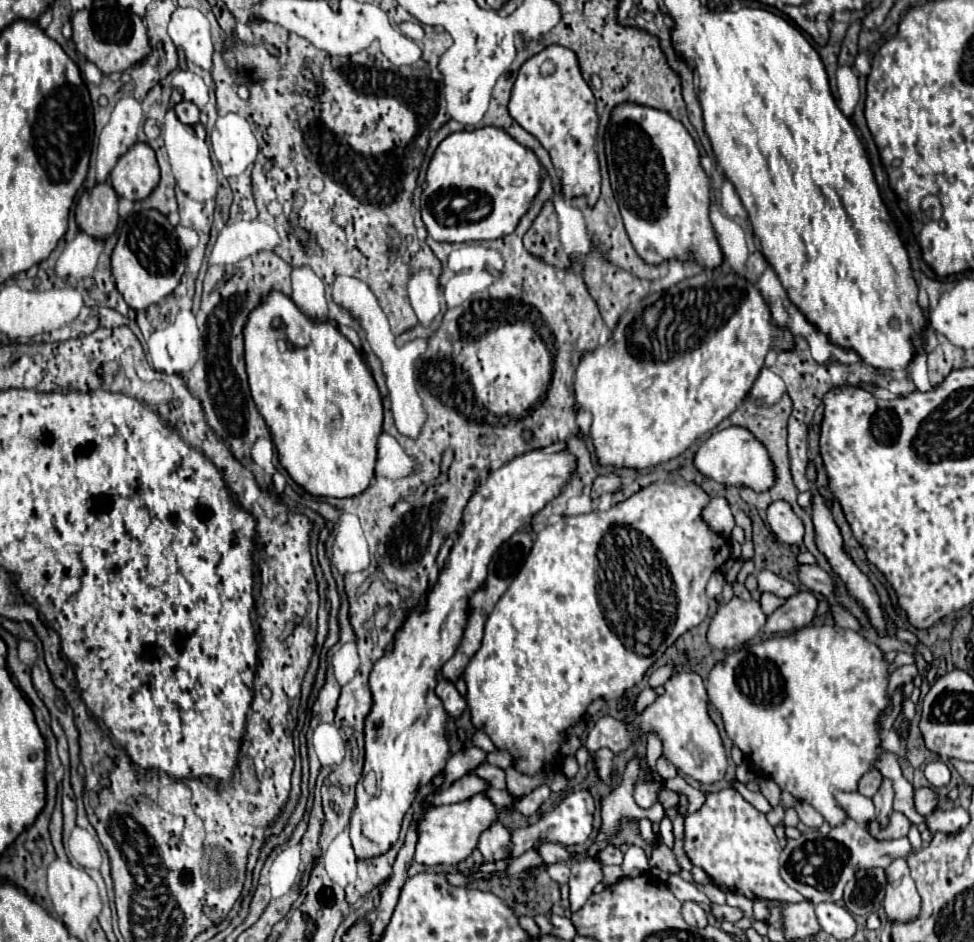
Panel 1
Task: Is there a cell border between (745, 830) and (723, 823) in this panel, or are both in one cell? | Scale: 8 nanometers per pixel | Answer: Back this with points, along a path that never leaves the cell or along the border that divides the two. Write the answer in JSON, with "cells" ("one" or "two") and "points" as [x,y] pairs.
{"cells":"one","points":[[734,830]]}

